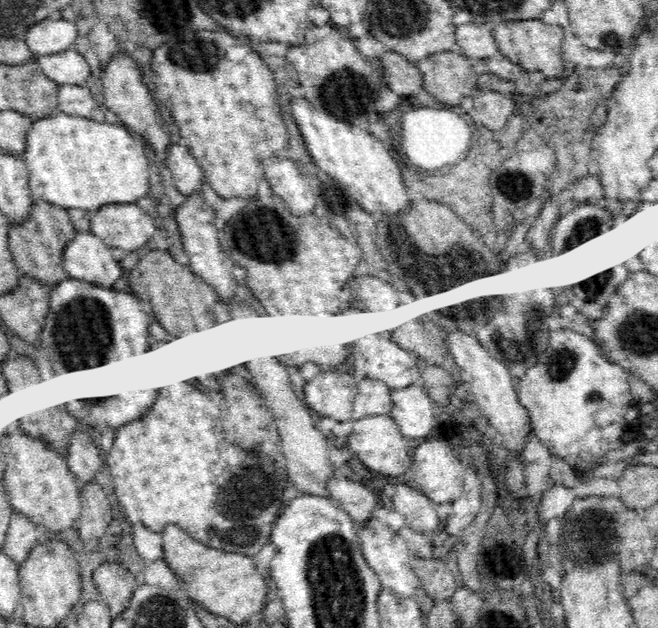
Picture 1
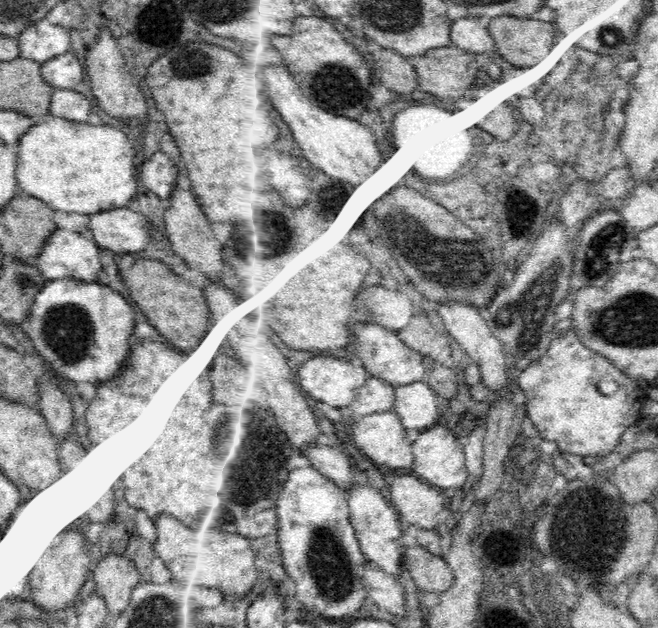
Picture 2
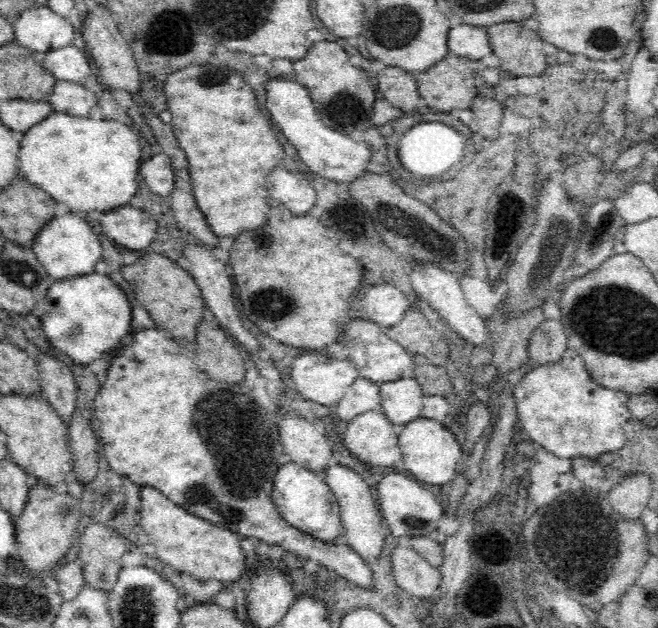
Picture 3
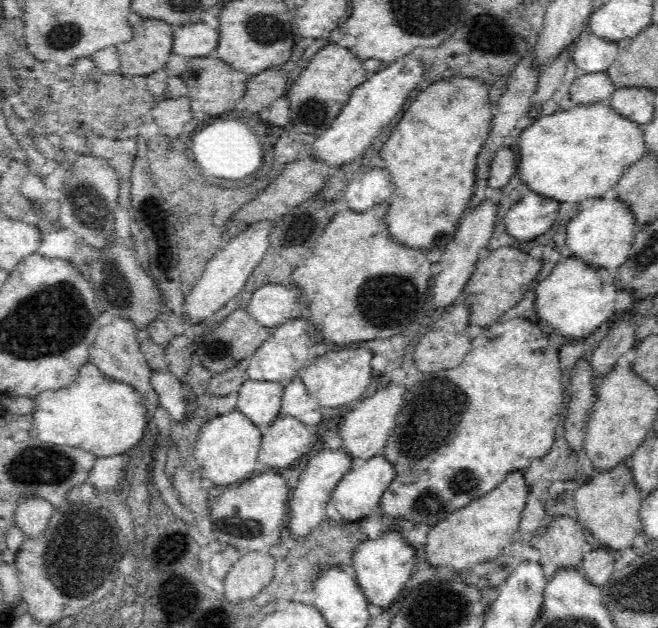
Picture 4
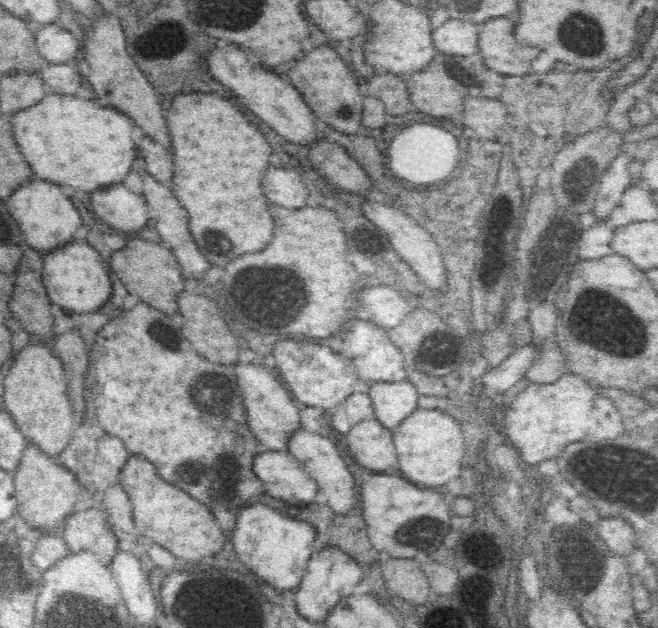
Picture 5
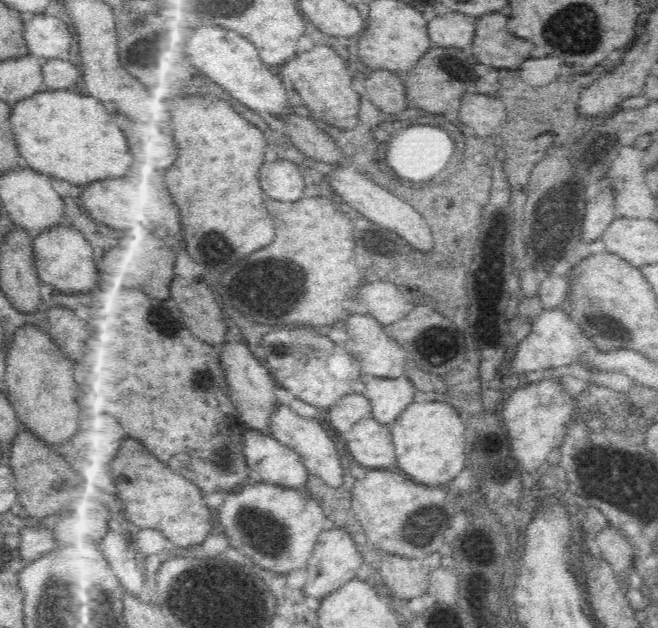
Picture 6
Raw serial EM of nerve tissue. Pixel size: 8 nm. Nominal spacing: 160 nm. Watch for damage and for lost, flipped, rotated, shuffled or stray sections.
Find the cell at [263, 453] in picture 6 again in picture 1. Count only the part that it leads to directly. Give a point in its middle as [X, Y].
[331, 595]

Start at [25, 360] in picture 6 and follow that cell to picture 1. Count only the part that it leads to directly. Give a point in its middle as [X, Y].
[38, 482]

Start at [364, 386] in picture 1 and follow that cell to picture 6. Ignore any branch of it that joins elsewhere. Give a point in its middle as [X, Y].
[344, 416]

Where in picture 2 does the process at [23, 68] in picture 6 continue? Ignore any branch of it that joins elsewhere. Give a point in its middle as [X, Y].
[10, 126]

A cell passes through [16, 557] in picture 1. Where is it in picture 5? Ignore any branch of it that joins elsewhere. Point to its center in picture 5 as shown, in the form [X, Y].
[9, 441]

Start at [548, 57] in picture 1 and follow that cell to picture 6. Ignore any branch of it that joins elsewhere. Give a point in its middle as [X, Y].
[495, 47]

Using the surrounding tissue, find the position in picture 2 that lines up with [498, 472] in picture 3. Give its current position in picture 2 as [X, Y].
[504, 472]

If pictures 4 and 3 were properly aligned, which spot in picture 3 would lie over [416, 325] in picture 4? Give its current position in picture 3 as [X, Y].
[241, 325]

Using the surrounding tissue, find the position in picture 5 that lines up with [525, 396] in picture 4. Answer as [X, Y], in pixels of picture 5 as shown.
[132, 396]

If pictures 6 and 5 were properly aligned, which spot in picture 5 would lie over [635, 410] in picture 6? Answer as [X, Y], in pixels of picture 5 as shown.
[634, 415]

